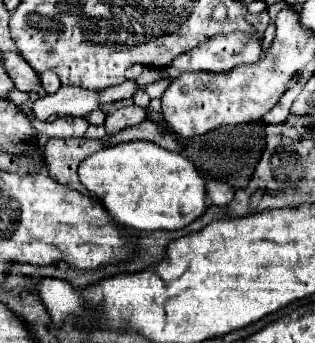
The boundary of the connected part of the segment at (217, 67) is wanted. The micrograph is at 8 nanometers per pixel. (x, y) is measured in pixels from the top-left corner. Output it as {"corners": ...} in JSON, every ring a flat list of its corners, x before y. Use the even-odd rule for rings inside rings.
{"corners":[[217,34,211,40,199,44,191,52,177,56,167,66,167,76,177,78,183,72,229,72,241,64,253,64,259,60,261,40,243,34]]}

